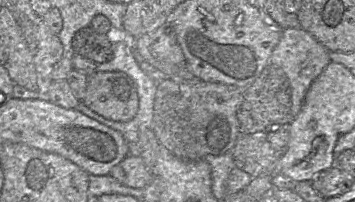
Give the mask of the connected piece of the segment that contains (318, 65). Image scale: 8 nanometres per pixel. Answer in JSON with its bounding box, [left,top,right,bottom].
[268,28,330,118]

